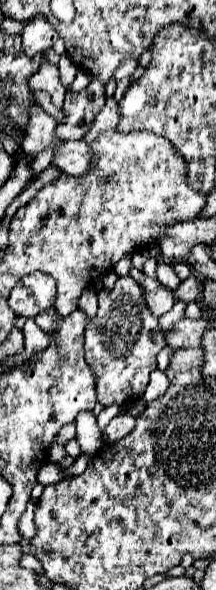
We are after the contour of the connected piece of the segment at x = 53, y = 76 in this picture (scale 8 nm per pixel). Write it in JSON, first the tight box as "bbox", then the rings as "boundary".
{"bbox":[29,56,65,108],"boundary":[[[45,56],[41,60],[41,68],[29,78],[29,88],[31,90],[47,90],[53,104],[57,108],[63,106],[63,98],[65,98],[65,88],[61,86],[59,80],[59,70],[55,64],[51,64]]]}

